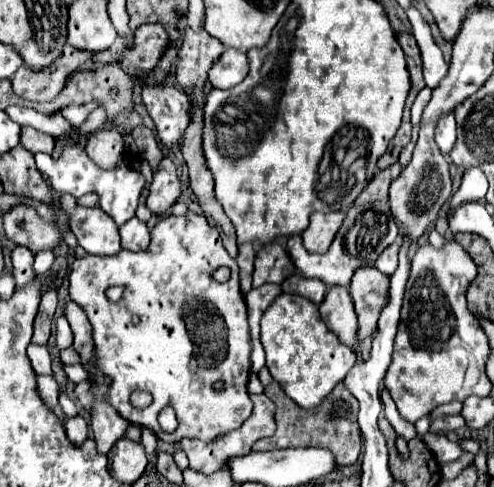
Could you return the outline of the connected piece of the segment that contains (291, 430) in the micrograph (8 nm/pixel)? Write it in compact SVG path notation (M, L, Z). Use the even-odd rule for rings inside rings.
M264 366L258 373L260 381L264 383L264 393L276 403L276 433L270 439L262 439L254 445L254 451L268 451L268 449L286 449L286 447L326 447L334 453L338 465L354 465L362 453L362 435L356 421L356 397L344 389L340 383L324 401L314 409L298 407L282 387L274 381L270 371Z

